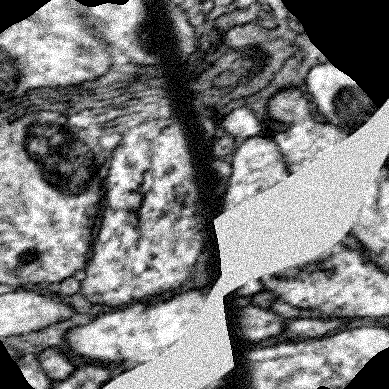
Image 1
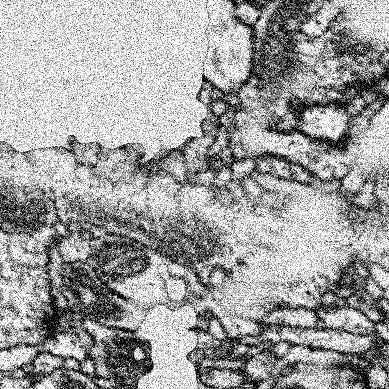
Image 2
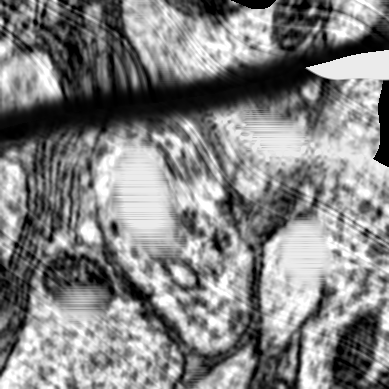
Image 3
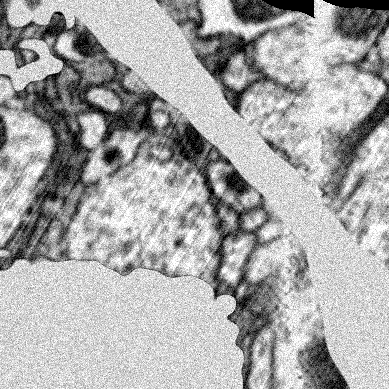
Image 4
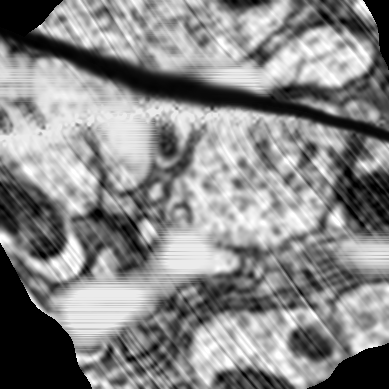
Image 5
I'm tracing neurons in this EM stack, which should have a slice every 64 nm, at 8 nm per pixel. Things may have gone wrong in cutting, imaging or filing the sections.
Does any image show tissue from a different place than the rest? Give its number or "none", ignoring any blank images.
2

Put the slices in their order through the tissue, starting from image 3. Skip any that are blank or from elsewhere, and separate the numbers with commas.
3, 1, 5, 4

